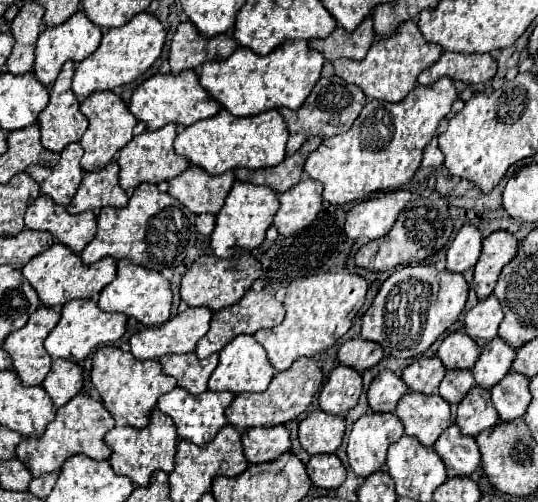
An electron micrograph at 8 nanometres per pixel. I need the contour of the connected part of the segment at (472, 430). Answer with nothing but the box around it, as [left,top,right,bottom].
[456,386,500,436]

